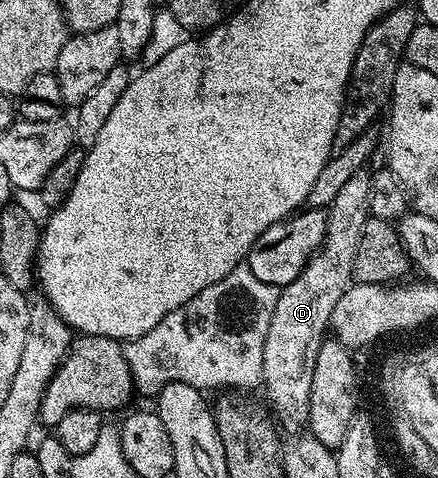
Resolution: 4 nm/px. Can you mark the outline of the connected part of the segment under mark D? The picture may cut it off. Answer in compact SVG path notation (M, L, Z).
M361 171L342 186L338 195L334 195L326 213L324 244L308 260L298 279L280 289L274 315L270 315L270 331L266 331L266 347L262 347L262 389L268 392L271 412L276 412L288 425L307 426L310 383L314 383L314 359L321 341L329 332L338 299L342 299L349 285L353 284L354 251L370 216L371 186L371 176Z

